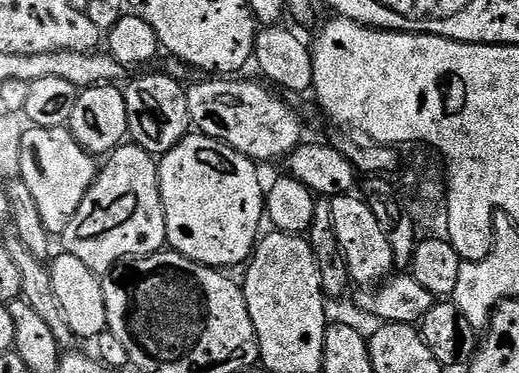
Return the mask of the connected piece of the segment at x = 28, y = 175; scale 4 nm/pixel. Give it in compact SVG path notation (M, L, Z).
M27 126L22 133L20 145L20 178L28 185L33 200L40 211L44 229L52 237L61 236L68 229L80 201L98 176L100 163L76 141L76 137L66 127Z

